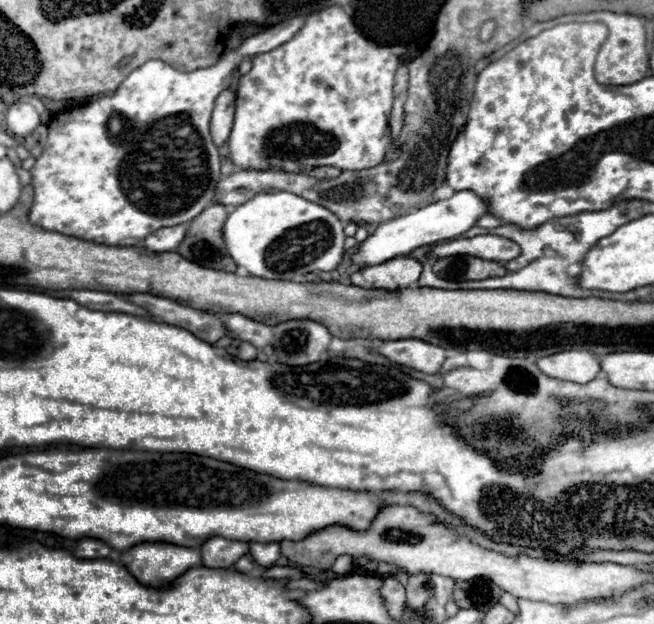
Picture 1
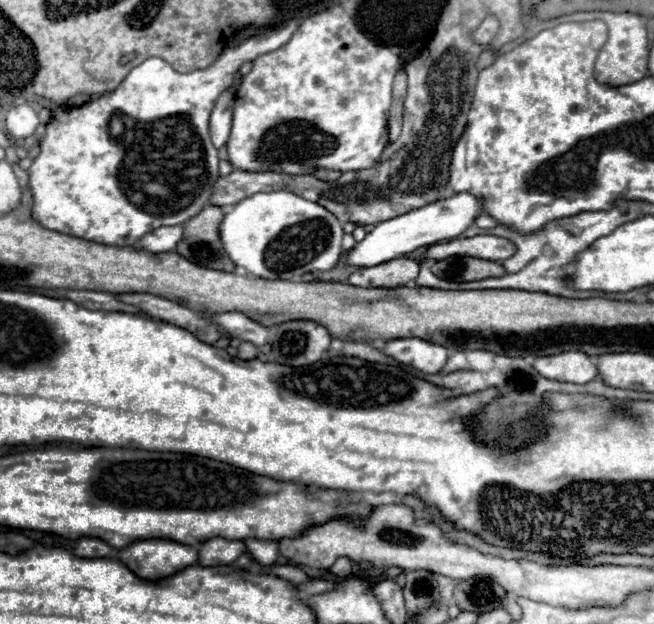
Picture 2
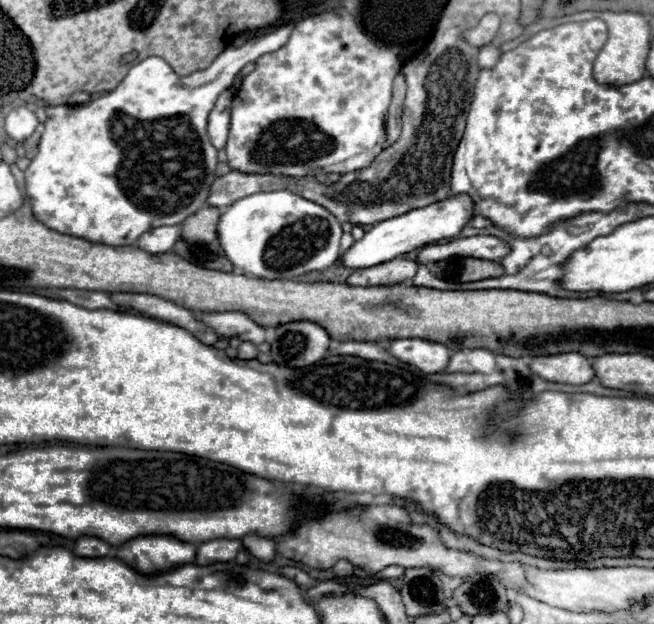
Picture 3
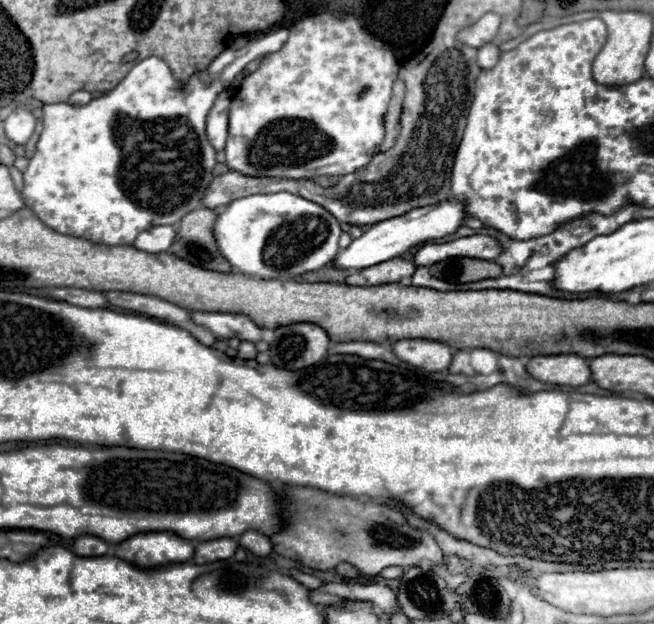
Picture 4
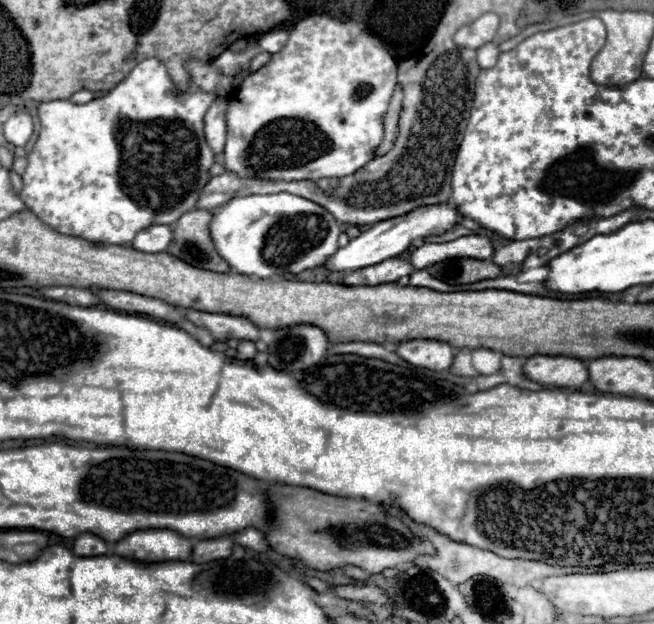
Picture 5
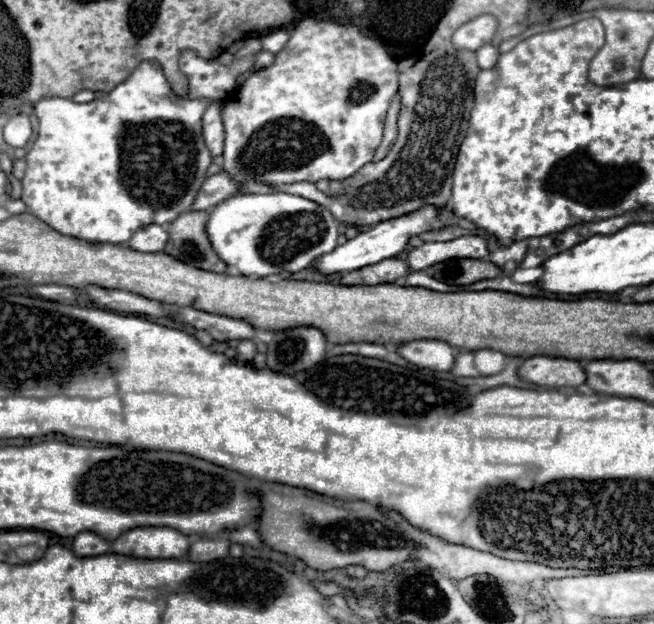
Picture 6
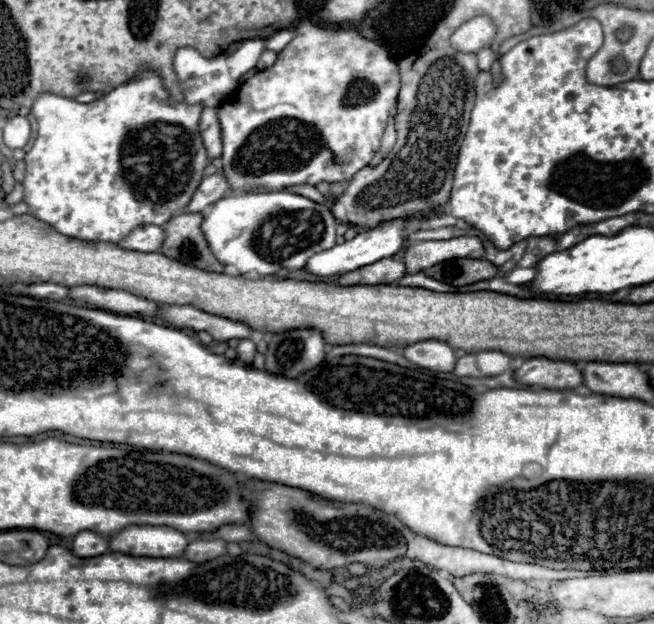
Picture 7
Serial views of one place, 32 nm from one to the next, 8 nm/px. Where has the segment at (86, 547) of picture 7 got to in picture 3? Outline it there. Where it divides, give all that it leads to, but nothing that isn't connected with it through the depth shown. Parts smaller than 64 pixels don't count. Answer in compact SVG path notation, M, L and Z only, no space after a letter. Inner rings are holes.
M80 536L76 540L76 546L74 546L74 554L76 556L86 556L86 558L106 556L108 552L110 552L110 546L96 536Z

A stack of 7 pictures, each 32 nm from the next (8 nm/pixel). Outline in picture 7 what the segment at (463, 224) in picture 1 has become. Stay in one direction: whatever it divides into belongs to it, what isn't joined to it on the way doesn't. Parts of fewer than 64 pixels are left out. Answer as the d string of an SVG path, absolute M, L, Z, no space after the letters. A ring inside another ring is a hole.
M416 216L416 218L410 218L410 220L392 220L392 222L386 222L378 228L372 228L372 230L366 230L366 232L360 232L354 240L350 242L342 242L342 244L336 244L334 248L330 248L328 252L318 252L316 256L310 256L308 258L308 264L304 266L304 270L308 270L310 274L314 276L320 276L320 278L326 278L326 276L334 276L334 274L346 274L346 272L352 272L356 268L362 268L366 264L372 264L372 262L378 262L382 258L388 258L388 256L394 256L398 250L402 250L404 246L404 230L420 230L422 228L422 218Z

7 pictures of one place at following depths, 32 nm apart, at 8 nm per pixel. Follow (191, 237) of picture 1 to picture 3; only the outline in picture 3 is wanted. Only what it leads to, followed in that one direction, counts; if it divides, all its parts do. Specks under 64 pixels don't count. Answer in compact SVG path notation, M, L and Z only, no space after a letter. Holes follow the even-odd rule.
M204 206L200 212L188 216L188 220L180 224L180 240L174 244L174 252L196 266L232 272L232 264L218 244L218 218L220 210L210 206Z

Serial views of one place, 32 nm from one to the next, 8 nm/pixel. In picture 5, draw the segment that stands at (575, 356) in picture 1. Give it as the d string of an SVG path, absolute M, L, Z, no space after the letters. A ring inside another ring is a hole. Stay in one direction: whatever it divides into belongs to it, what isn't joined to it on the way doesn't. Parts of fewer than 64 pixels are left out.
M532 356L524 362L524 376L542 386L578 388L588 382L588 370L582 360L568 356Z

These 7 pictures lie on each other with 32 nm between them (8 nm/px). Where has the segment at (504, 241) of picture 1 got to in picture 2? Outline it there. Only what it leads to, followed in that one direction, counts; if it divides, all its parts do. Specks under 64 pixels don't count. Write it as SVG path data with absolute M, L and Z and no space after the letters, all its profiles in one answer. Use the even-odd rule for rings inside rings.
M474 236L474 238L454 238L450 242L440 242L428 246L424 260L444 260L448 256L472 256L484 260L506 260L514 254L514 244L498 236Z

